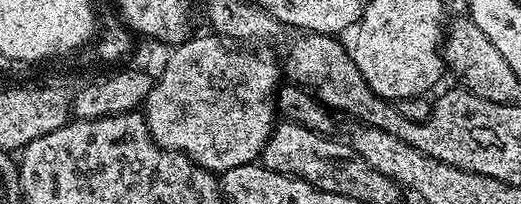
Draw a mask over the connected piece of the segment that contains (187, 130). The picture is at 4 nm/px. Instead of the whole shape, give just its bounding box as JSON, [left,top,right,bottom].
[143,36,279,172]

